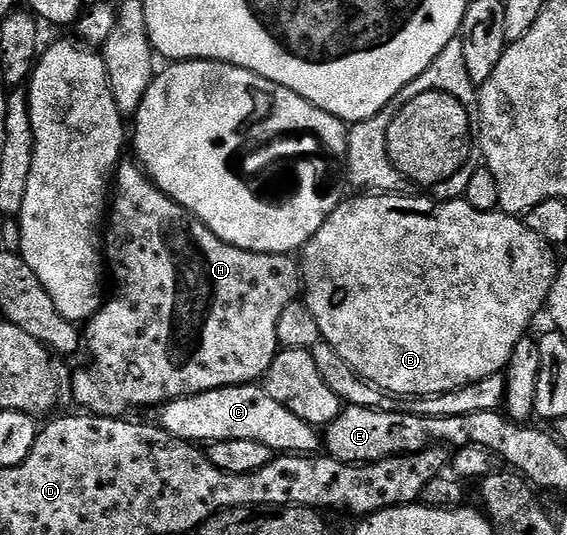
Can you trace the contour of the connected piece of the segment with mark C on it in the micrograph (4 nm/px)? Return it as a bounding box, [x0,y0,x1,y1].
[157,384,324,455]

